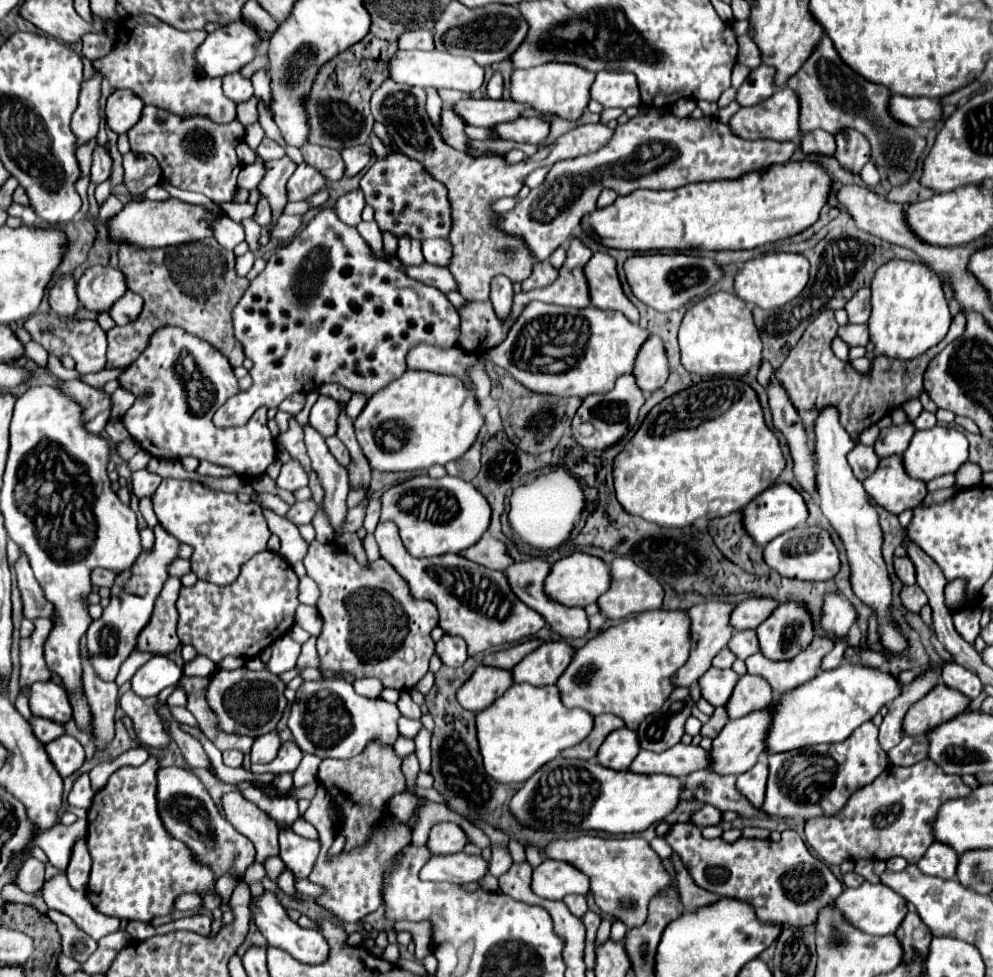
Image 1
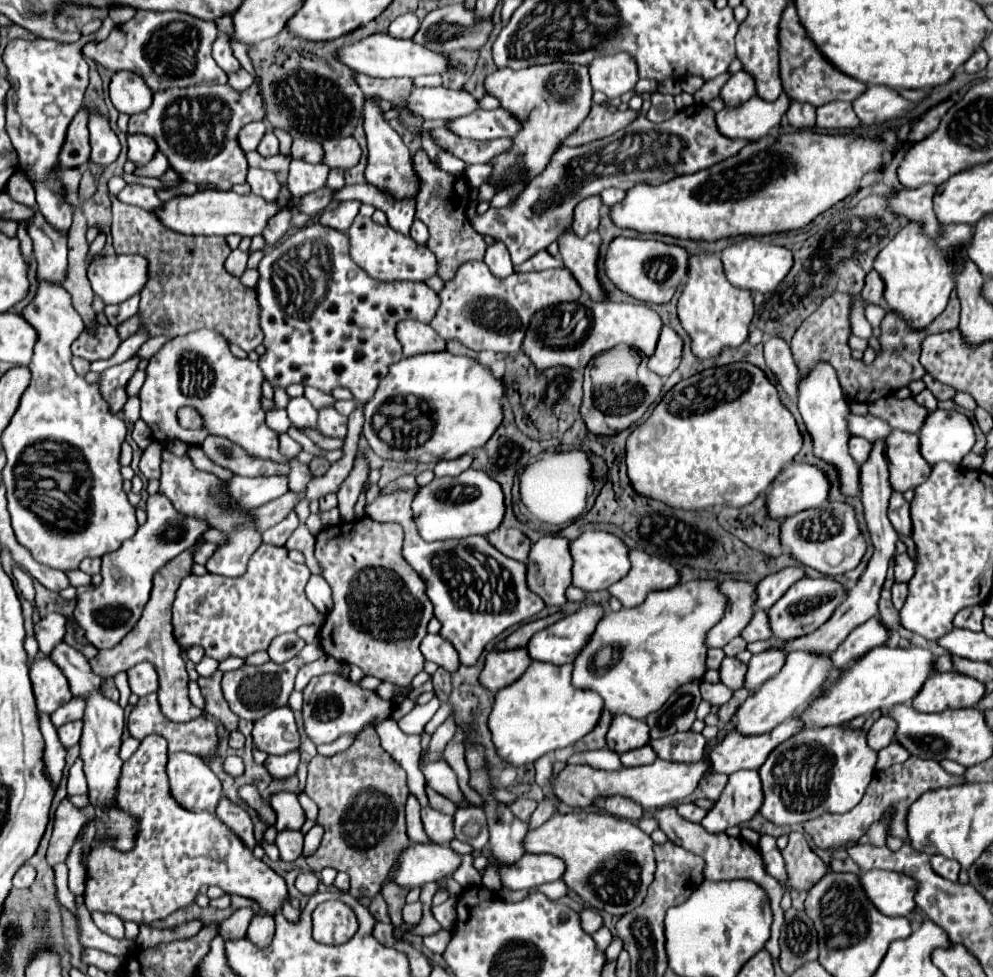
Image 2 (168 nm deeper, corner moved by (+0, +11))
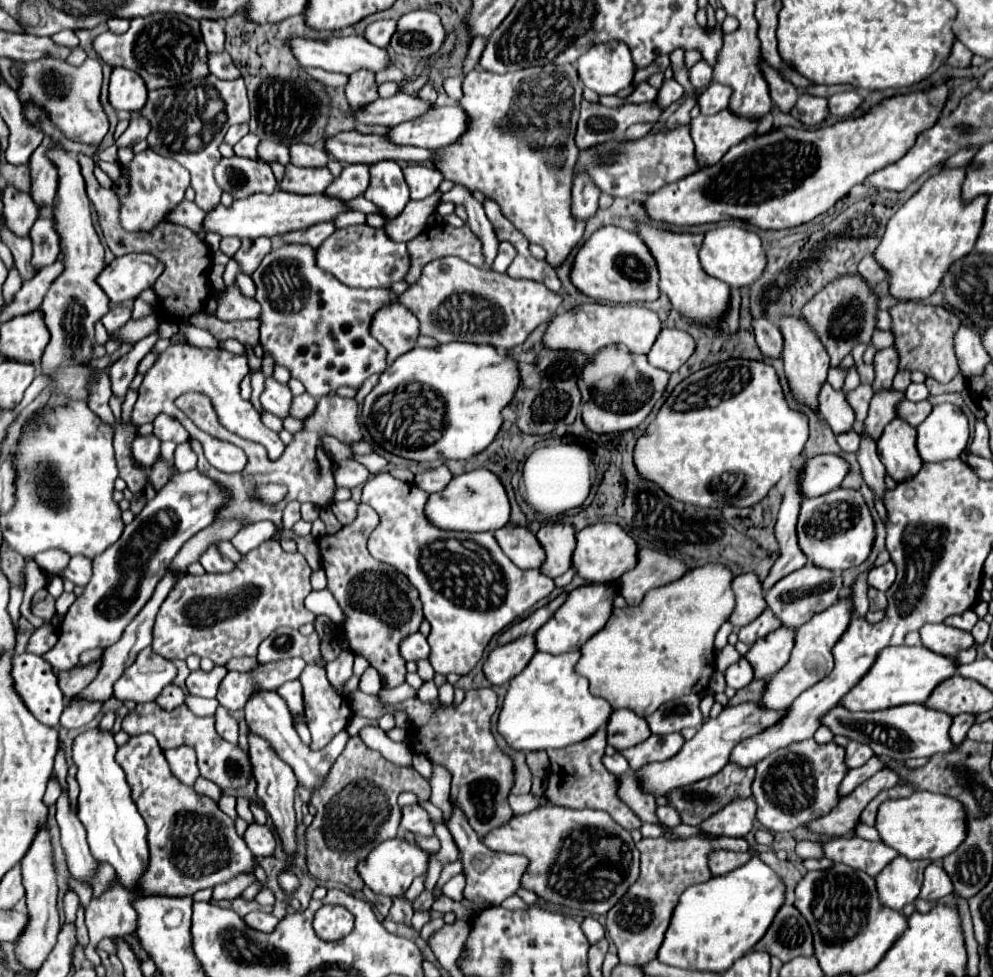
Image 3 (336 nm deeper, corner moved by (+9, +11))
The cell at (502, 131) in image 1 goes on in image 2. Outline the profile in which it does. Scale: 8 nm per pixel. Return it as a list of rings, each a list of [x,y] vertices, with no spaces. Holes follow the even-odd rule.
[[[475,110],[463,118],[451,120],[449,128],[463,136],[475,140],[493,140],[503,136],[515,136],[519,132],[519,118],[507,114],[507,110]]]

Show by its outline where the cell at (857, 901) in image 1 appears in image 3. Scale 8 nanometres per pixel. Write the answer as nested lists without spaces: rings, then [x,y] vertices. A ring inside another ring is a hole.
[[[896,856],[878,876],[878,896],[880,902],[888,908],[902,910],[908,902],[916,900],[922,888],[922,874],[926,866],[932,864],[930,860],[922,862],[910,862],[908,858]]]

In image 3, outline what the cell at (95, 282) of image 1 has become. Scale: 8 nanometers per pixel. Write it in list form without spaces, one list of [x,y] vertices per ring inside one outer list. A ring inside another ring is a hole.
[[[126,254],[102,270],[98,284],[112,304],[122,304],[136,300],[142,290],[154,286],[162,272],[162,262],[152,254]]]

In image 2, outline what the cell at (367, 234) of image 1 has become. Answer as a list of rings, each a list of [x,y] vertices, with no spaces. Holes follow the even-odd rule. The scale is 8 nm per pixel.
[[[357,216],[347,234],[351,240],[351,258],[375,280],[427,280],[437,274],[435,254],[391,226],[379,226],[371,218]]]

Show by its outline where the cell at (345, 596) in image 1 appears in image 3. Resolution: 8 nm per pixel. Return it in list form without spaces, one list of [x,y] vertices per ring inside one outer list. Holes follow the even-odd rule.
[[[358,506],[358,516],[352,524],[344,526],[336,536],[322,536],[318,540],[322,554],[322,568],[328,576],[328,590],[346,614],[344,634],[350,640],[354,654],[362,654],[382,676],[384,688],[396,688],[404,682],[406,660],[398,654],[398,644],[404,636],[414,634],[424,620],[422,604],[416,588],[388,564],[370,556],[366,542],[378,524],[378,514],[366,506]]]

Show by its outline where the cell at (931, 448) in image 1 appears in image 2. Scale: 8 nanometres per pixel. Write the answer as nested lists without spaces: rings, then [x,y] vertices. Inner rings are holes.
[[[935,410],[919,430],[921,456],[933,466],[937,462],[959,464],[973,448],[975,432],[971,420],[957,410]]]

